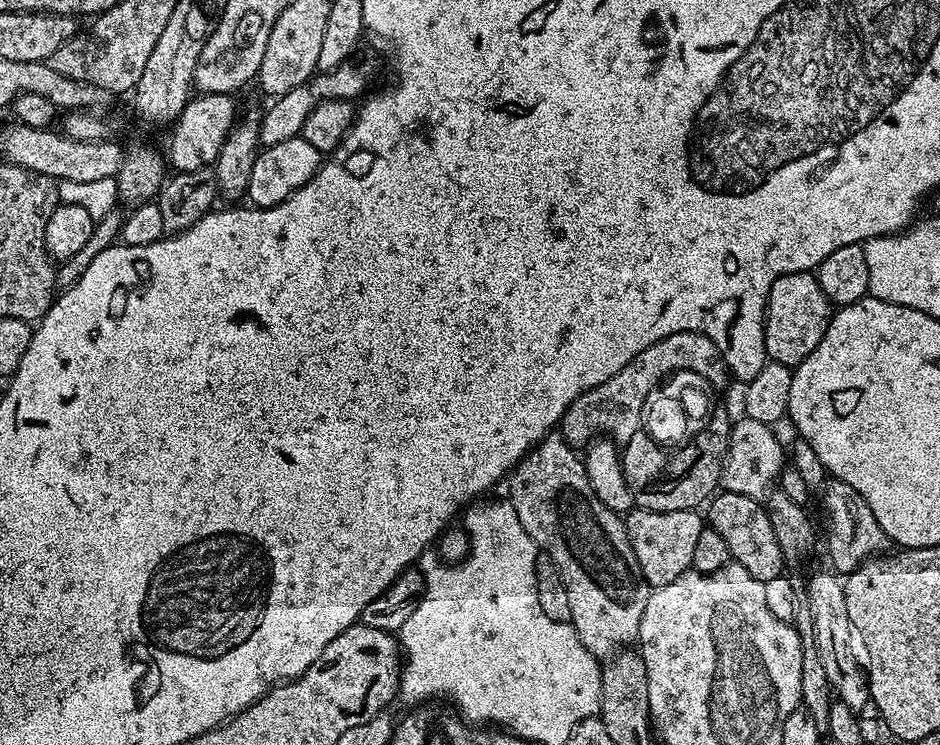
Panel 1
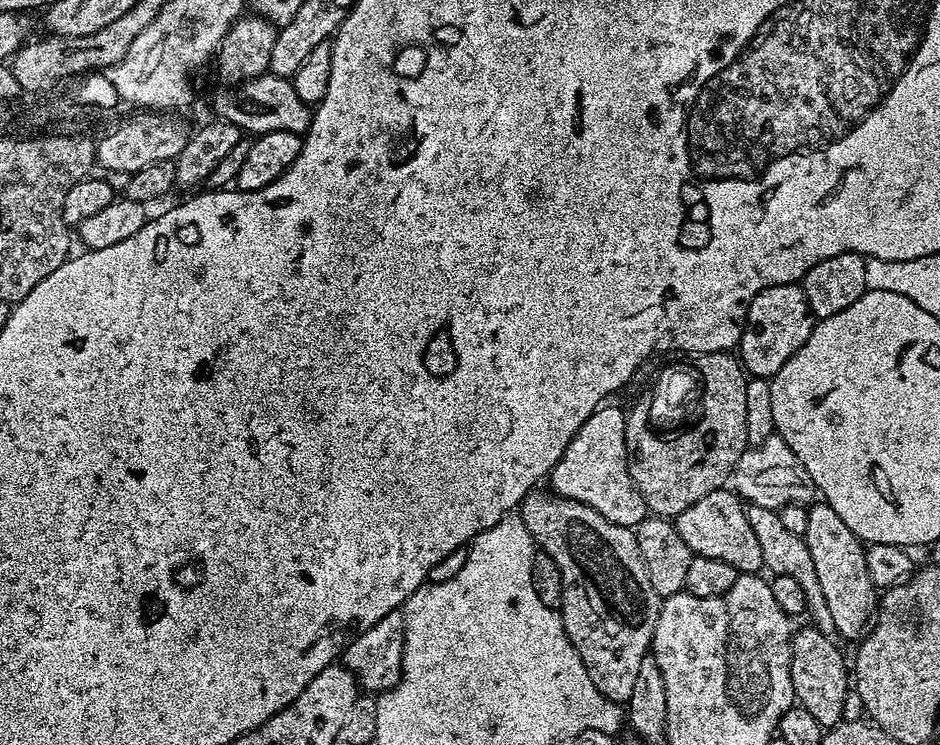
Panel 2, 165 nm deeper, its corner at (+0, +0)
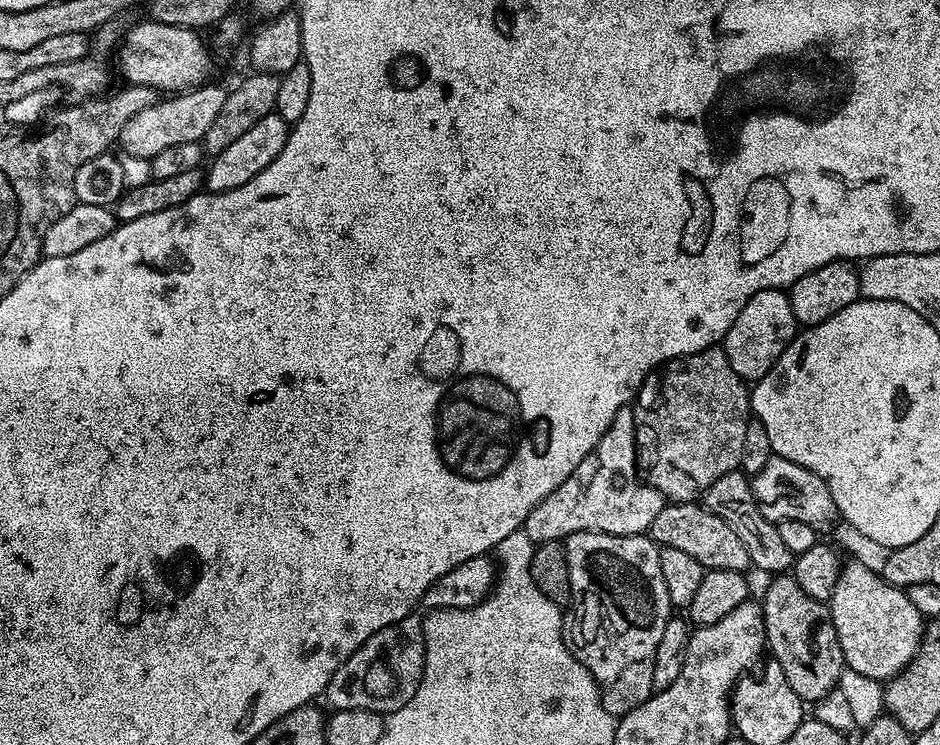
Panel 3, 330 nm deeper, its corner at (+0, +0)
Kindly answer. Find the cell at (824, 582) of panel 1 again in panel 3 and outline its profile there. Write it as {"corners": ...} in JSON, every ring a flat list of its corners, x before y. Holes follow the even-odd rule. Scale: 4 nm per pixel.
{"corners":[[743,471,722,474,722,478,714,482,714,486,704,491,702,503,709,511,718,514,718,518,722,518,722,522,726,522,726,526,730,526,730,530,738,534,738,538,742,538,742,546,746,546,748,562,753,569,761,568,764,572,772,572,768,574,784,574,791,569,794,551,784,541,783,534,776,529,779,527,758,510,751,479]]}

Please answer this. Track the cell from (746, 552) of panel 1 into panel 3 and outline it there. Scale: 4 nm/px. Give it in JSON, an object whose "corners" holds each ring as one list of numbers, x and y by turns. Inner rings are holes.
{"corners":[[668,502,664,509,654,518,650,535,660,548,673,548,682,550,685,554,690,554,706,570,717,568,718,570,738,570,747,573,750,565,746,546,742,546,742,538,704,507,700,502]]}

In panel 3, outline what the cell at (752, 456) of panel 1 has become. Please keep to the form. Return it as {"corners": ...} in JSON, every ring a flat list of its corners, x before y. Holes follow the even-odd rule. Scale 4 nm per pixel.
{"corners":[[773,455,772,459,766,462,766,466,762,466,761,472,751,477,751,482,758,510,767,520,789,520,792,524,809,524,816,532,830,531,836,520,838,524,836,503,834,498,830,498,826,482,786,458]]}

